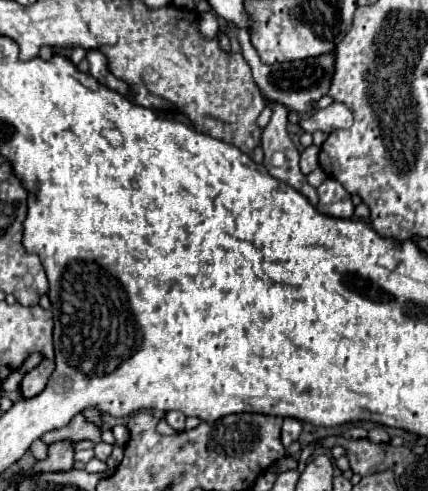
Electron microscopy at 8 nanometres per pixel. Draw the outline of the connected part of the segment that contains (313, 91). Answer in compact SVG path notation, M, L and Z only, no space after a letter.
M227 23L227 29L237 37L243 57L249 63L249 67L253 69L253 79L257 83L257 87L263 91L265 99L271 103L281 103L287 109L305 113L311 111L317 103L317 99L321 99L323 95L327 95L329 91L329 83L331 83L331 75L333 75L333 53L329 55L321 55L321 57L311 57L311 59L303 59L303 61L291 61L291 63L277 63L277 65L265 65L255 47L249 41L249 33L243 27L237 27L233 23Z

